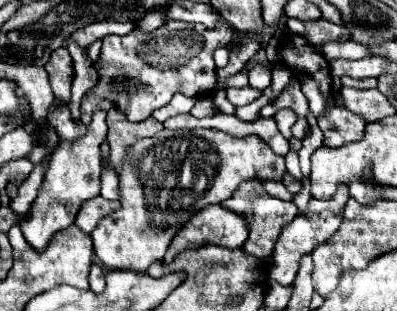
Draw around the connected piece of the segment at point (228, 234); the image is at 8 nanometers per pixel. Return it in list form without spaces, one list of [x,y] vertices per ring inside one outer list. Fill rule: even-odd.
[[[220,204],[206,206],[202,212],[196,212],[174,236],[164,256],[164,264],[170,264],[184,248],[200,248],[204,244],[242,248],[248,240],[248,230],[250,228],[244,216],[222,208]]]

